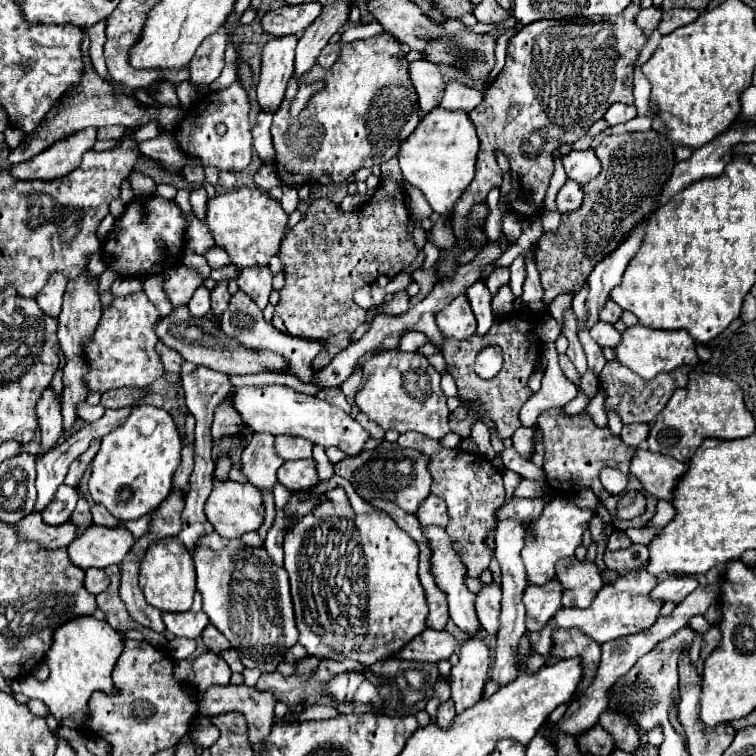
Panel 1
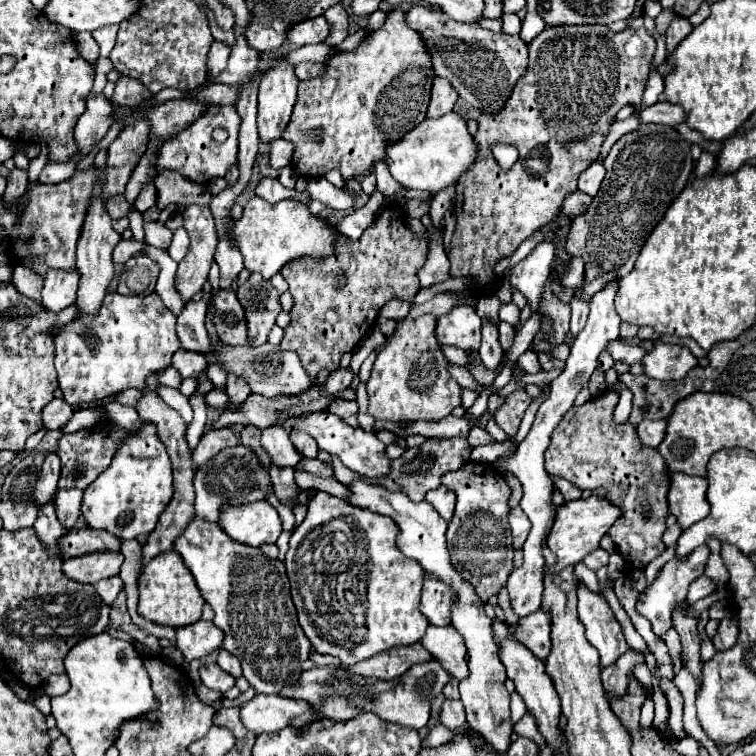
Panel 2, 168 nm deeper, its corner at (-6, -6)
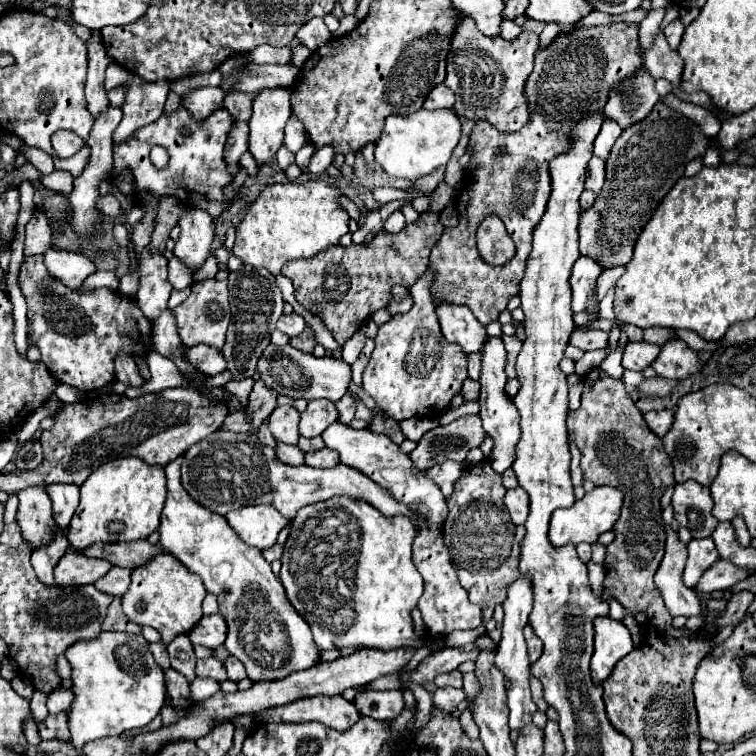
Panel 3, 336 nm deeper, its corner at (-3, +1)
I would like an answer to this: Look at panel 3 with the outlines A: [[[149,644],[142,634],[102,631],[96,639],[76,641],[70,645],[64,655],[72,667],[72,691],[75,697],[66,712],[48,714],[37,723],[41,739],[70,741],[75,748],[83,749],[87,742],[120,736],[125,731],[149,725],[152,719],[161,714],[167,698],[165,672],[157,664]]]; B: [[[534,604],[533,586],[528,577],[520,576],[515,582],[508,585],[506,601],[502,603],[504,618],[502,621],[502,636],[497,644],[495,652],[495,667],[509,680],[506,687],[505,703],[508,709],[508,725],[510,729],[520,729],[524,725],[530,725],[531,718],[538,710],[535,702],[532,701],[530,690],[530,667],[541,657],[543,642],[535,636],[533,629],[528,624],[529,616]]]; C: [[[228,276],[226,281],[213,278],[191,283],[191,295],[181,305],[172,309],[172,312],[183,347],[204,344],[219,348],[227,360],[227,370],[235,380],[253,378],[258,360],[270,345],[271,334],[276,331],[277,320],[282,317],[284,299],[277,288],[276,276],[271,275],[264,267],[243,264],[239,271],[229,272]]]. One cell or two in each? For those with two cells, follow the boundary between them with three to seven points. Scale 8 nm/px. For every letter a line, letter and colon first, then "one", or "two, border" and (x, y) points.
A: two, border (66, 712), (67, 726), (70, 740)
B: two, border (528, 624), (523, 629), (523, 637), (530, 664)
C: two, border (227, 280), (230, 320), (225, 331), (225, 338), (221, 349)

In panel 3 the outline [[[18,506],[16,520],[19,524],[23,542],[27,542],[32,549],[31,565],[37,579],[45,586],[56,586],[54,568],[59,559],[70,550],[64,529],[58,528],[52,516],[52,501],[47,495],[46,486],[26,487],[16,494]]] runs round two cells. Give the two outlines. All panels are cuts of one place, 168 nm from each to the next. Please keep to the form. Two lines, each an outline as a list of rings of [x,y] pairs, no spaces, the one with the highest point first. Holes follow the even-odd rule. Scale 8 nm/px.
[[[46,486],[26,487],[18,491],[16,498],[16,520],[23,542],[27,542],[32,551],[52,543],[58,526],[52,516],[52,501]]]
[[[56,528],[56,535],[55,538],[52,538],[52,543],[32,551],[30,562],[42,585],[48,587],[57,585],[54,578],[54,568],[59,559],[67,553],[67,550],[70,550],[70,547],[66,533],[64,529]]]

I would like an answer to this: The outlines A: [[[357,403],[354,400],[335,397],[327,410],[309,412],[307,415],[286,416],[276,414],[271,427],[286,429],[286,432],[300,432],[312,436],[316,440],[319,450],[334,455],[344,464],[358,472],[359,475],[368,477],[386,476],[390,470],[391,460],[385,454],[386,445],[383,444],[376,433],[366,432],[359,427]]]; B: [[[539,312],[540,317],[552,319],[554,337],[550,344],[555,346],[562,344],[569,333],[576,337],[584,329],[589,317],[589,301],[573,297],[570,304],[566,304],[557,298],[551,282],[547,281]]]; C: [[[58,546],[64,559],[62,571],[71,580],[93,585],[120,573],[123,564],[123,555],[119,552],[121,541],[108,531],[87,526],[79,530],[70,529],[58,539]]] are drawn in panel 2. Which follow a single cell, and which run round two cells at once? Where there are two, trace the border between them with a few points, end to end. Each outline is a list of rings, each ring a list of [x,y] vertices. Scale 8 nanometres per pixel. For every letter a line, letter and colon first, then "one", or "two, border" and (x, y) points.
A: two, border (327, 410), (335, 413), (351, 425), (358, 427)
B: two, border (569, 304), (570, 318), (569, 332)
C: two, border (118, 551), (98, 550), (92, 551), (89, 554), (66, 557), (64, 559)

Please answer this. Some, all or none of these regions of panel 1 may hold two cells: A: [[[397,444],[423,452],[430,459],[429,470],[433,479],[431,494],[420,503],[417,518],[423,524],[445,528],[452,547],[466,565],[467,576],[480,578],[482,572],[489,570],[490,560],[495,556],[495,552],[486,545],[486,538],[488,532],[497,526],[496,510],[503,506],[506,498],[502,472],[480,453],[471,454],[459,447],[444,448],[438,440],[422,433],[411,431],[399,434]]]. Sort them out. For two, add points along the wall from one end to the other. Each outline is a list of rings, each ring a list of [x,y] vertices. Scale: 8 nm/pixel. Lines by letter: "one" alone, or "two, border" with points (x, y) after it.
A: two, border (431, 493), (441, 497), (445, 504), (448, 517), (445, 529)

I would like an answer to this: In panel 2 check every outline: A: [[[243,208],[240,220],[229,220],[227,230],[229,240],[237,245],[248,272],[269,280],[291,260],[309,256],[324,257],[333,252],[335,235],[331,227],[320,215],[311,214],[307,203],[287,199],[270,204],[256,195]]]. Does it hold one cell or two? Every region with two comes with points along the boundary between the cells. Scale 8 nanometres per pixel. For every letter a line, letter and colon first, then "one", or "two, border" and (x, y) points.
A: one

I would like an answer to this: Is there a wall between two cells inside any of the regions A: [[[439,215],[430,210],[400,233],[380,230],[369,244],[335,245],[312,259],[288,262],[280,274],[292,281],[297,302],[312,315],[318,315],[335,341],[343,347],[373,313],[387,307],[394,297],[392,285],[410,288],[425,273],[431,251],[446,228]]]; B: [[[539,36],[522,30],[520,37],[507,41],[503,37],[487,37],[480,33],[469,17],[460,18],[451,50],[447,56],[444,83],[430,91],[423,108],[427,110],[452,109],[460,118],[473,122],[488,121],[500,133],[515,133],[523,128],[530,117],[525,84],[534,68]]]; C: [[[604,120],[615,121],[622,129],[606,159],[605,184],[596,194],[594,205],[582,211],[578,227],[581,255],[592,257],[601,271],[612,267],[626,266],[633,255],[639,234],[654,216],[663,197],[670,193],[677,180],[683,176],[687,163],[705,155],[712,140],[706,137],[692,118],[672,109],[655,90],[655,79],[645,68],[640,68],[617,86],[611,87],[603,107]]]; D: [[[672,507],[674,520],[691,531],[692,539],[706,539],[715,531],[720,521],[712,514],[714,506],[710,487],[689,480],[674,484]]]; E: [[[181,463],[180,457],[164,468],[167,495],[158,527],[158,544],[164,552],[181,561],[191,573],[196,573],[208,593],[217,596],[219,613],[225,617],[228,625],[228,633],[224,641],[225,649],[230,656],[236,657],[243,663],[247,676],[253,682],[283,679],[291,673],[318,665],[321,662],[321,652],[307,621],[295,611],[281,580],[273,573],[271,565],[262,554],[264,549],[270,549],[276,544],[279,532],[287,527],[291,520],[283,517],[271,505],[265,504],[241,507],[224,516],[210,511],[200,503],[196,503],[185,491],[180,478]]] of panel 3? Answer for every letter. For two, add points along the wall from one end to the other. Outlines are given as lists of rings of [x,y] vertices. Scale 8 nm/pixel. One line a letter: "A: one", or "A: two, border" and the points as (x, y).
A: one
B: two, border (443, 84), (454, 95), (453, 107)
C: two, border (662, 99), (643, 118), (622, 130)
D: one
E: two, border (224, 516), (234, 532), (246, 544), (256, 547), (261, 552)

